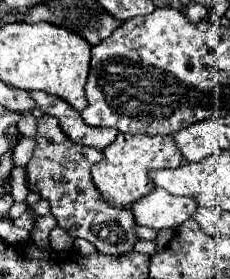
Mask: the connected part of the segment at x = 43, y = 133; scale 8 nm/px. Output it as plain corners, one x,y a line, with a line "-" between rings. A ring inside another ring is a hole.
43,116
37,122
35,142
37,142
37,146
35,146
33,158
27,162
27,168
25,168
27,170
27,186
31,192
37,192
43,200
47,200
51,204
51,214
57,218
57,226
67,230
69,236
73,236
73,238
89,240
103,254
127,254
127,252
131,252
131,248
137,240
137,236
133,234
135,222
133,222
131,210
109,206
91,182
91,166
103,158
103,152
97,148
89,148
89,146
81,146
81,144
71,142
63,134
63,130
59,128
59,122
53,116

